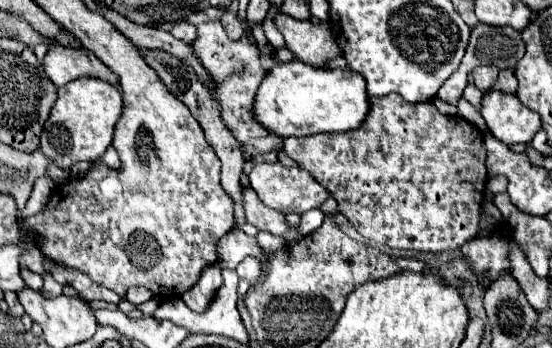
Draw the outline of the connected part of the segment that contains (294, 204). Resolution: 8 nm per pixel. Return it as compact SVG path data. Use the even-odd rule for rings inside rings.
M280 162L256 164L252 168L248 180L264 204L268 204L270 208L280 210L284 214L290 214L290 212L304 214L312 208L320 208L320 204L328 198L328 190L324 190L304 168L286 168Z

